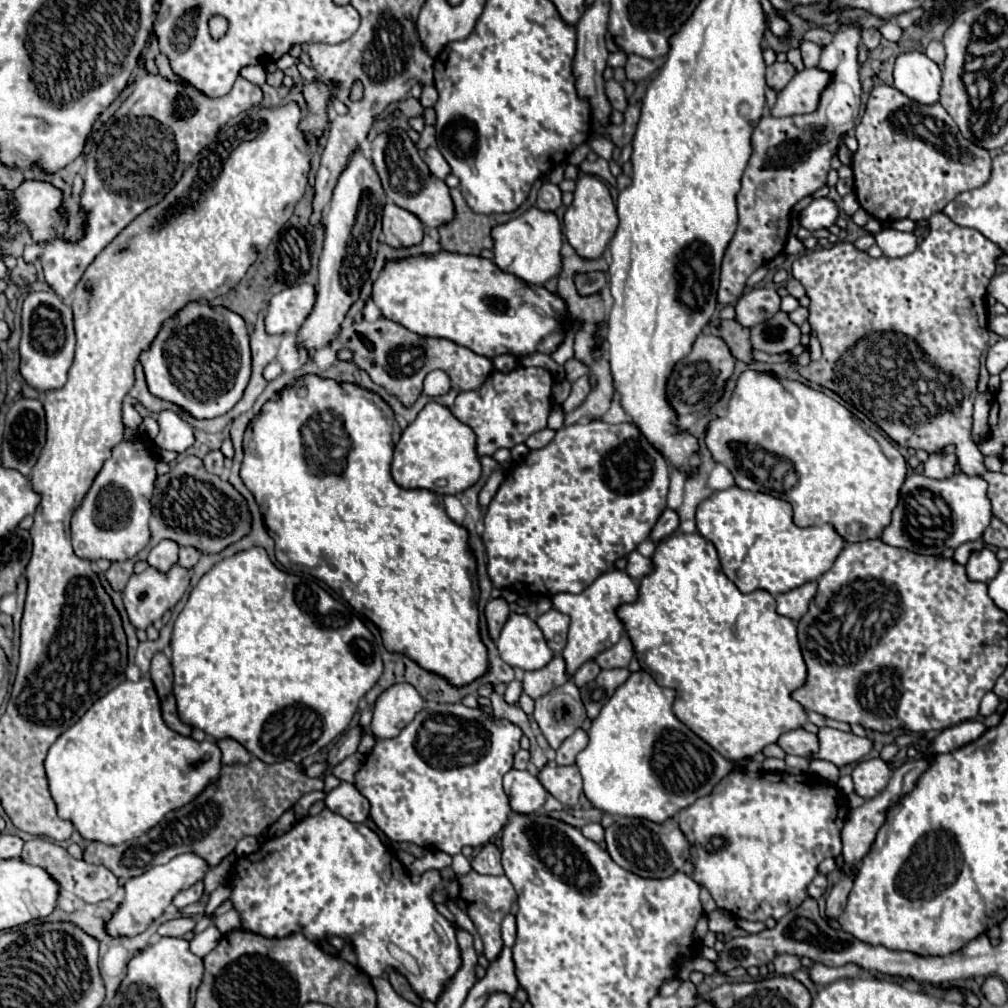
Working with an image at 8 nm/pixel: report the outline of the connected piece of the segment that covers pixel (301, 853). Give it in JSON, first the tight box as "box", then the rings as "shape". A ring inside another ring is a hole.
{"box":[231,809,461,1001],"shape":[[[323,809],[317,815],[307,815],[299,823],[293,825],[283,837],[267,839],[257,853],[243,857],[235,863],[235,873],[231,879],[231,901],[241,913],[241,927],[253,933],[261,933],[265,937],[287,937],[289,933],[303,933],[311,941],[323,939],[323,935],[339,935],[347,937],[357,955],[357,965],[361,971],[369,973],[369,977],[380,977],[385,965],[395,967],[413,987],[413,991],[423,1001],[437,1001],[447,987],[447,981],[461,969],[461,949],[455,939],[455,929],[451,923],[435,909],[429,899],[431,891],[441,883],[439,871],[423,873],[423,879],[417,883],[411,881],[405,867],[399,859],[381,843],[379,835],[371,831],[363,823],[353,823],[333,813],[331,809]],[[389,945],[397,945],[399,949],[411,953],[419,967],[421,977],[411,975],[403,969],[403,965],[391,957]]]}

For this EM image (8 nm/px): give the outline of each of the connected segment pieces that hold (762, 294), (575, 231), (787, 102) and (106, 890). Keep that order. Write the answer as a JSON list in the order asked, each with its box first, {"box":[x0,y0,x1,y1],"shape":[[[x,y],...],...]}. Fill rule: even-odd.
[{"box":[735,287,781,327],"shape":[[[755,287],[743,293],[735,303],[735,321],[743,327],[755,327],[779,313],[781,297],[771,287]]]},{"box":[563,175,617,259],"shape":[[[585,175],[577,181],[577,189],[573,195],[575,199],[563,215],[563,233],[581,259],[599,259],[613,239],[613,233],[617,231],[617,211],[611,193],[605,183],[591,175]]]},{"box":[771,67,833,117],"shape":[[[819,67],[803,69],[789,81],[789,85],[777,95],[777,103],[771,109],[773,117],[793,117],[803,113],[813,113],[819,105],[821,93],[833,81],[833,73]]]},{"box":[23,837,119,903],"shape":[[[37,837],[37,839],[27,841],[25,849],[23,849],[23,861],[49,869],[49,873],[53,873],[53,877],[57,877],[57,883],[61,885],[61,889],[79,895],[85,903],[99,903],[99,901],[111,899],[119,891],[117,877],[105,865],[91,865],[83,859],[75,859],[67,853],[67,849],[63,849],[61,845],[49,841],[49,839]]]}]

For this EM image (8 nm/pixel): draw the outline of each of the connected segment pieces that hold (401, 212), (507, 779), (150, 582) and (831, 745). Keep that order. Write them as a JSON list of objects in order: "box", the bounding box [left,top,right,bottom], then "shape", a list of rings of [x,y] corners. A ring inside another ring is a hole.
[{"box":[383,203,425,249],"shape":[[[387,203],[383,211],[383,235],[389,247],[407,249],[423,241],[425,229],[413,213]]]},{"box":[503,769,547,815],"shape":[[[511,769],[503,777],[503,789],[509,797],[511,809],[521,815],[529,815],[529,813],[539,811],[547,799],[545,787],[529,771]]]},{"box":[123,565,190,629],"shape":[[[173,565],[173,569],[165,575],[157,573],[157,569],[153,569],[153,567],[147,567],[143,573],[133,575],[123,589],[123,603],[125,603],[131,625],[137,629],[147,629],[155,621],[159,621],[165,611],[173,609],[189,588],[190,577],[188,573],[187,569]]]},{"box":[815,727,873,769],"shape":[[[823,727],[817,737],[821,741],[821,749],[815,757],[831,761],[839,769],[849,763],[861,761],[873,749],[873,741],[869,737],[859,737],[855,733],[845,733],[831,727]]]}]

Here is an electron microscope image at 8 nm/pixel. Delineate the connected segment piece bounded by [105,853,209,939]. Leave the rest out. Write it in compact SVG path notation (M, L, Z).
M183 853L183 855L173 857L167 865L151 867L143 875L127 879L127 883L123 885L125 897L119 903L119 907L115 909L113 917L105 923L105 933L113 939L115 937L135 937L135 935L143 933L155 919L159 919L163 915L163 911L171 905L173 897L179 891L195 885L199 879L205 877L207 871L209 871L209 867L205 865L205 861L201 861L201 857L197 857L195 853Z

